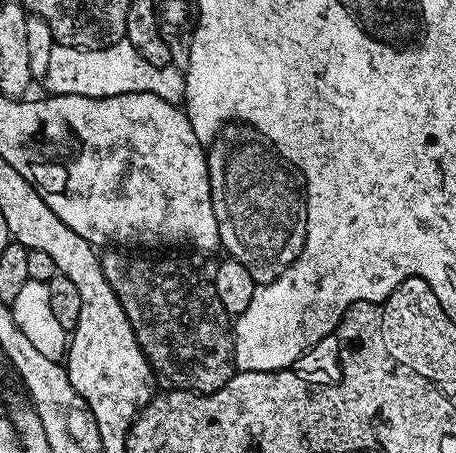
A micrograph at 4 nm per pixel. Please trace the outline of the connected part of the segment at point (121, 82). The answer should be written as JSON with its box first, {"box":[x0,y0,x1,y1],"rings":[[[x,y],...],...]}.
{"box":[42,40,185,103],"rings":[[[127,40],[116,42],[104,50],[79,50],[77,46],[53,45],[50,52],[50,65],[42,86],[48,94],[77,94],[91,98],[118,96],[126,92],[150,92],[162,96],[162,100],[183,103],[185,71],[171,64],[155,66],[150,60],[138,56],[138,48]]]}

